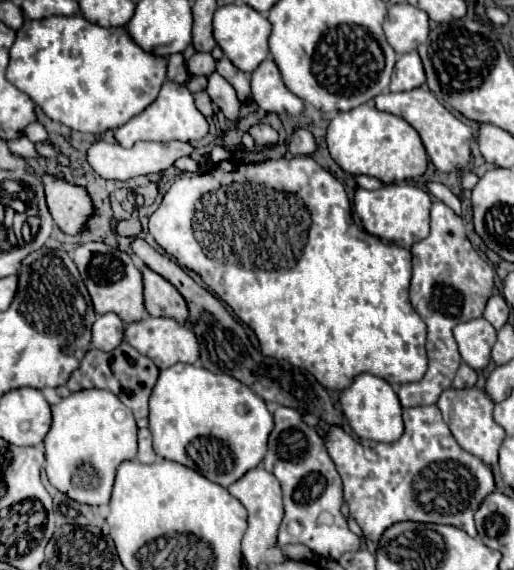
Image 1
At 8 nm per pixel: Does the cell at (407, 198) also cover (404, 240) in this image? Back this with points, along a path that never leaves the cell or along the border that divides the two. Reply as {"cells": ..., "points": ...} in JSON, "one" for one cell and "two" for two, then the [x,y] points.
{"cells":"one","points":[[412,219]]}

